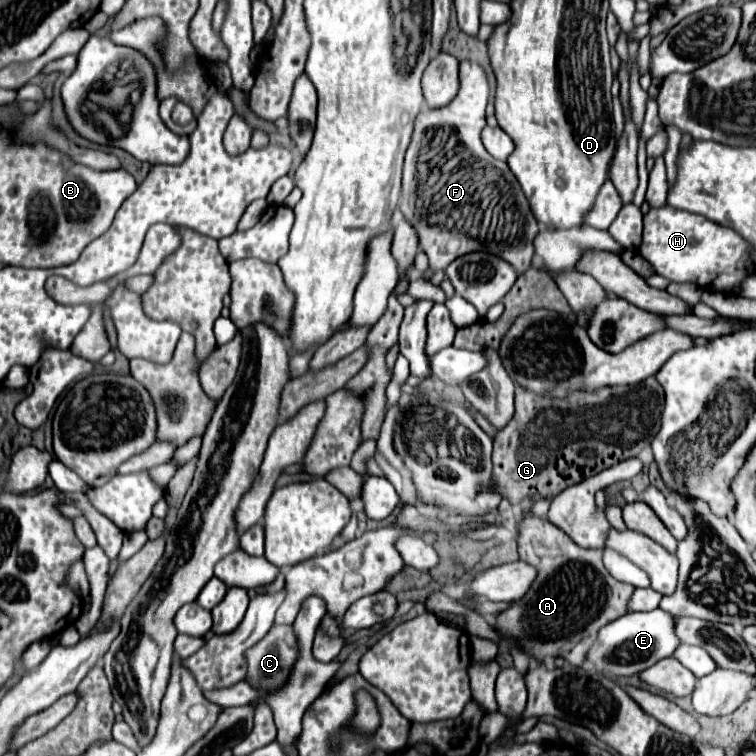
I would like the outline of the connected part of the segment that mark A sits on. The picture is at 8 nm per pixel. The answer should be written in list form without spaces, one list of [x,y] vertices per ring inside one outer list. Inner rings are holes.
[[[532,499],[520,503],[522,519],[516,541],[520,559],[532,563],[538,569],[538,577],[524,599],[498,615],[496,629],[522,643],[536,661],[544,661],[548,655],[560,655],[572,665],[582,665],[598,631],[628,611],[634,585],[616,581],[606,571],[602,549],[578,547],[560,527],[534,515],[532,505]],[[586,639],[590,639],[588,647],[584,647]]]

